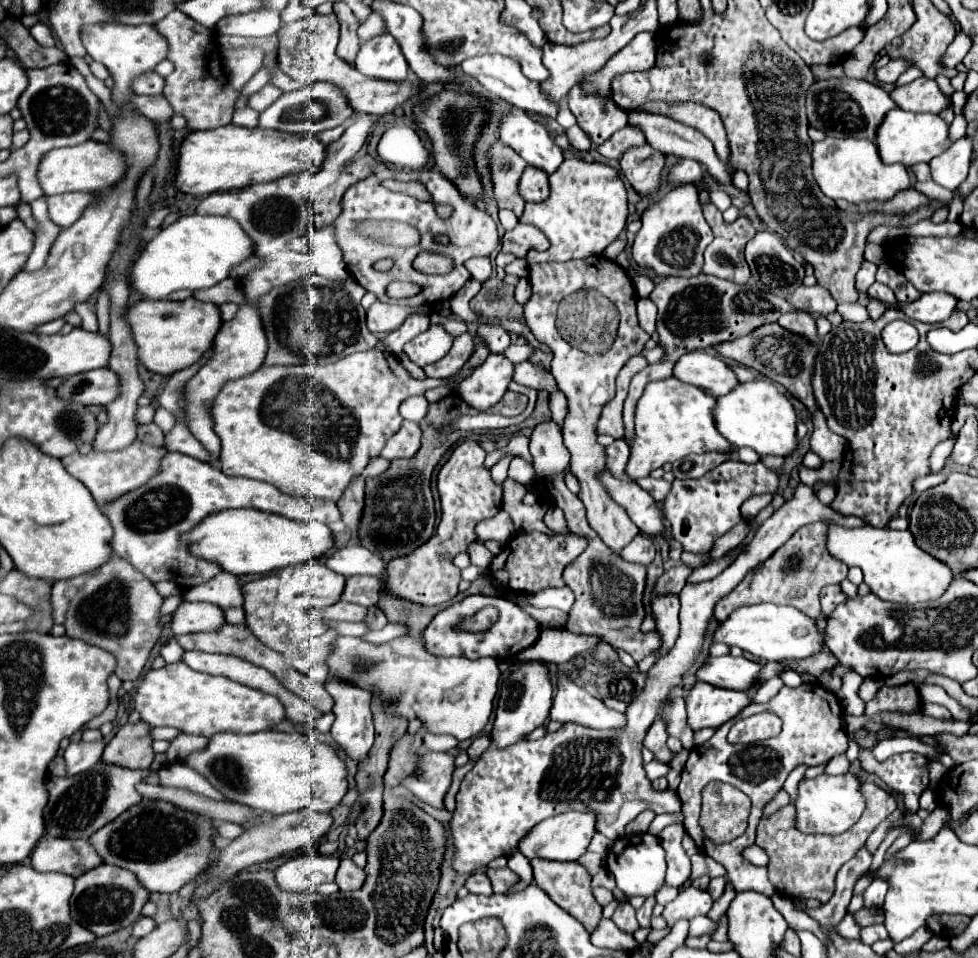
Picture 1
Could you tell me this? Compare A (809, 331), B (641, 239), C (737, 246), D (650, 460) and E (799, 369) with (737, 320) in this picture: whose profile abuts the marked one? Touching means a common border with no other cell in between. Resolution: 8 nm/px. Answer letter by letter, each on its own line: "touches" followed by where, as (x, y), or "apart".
A: touches (785, 312)
B: touches (679, 276)
C: touches (725, 279)
D: touches (636, 404)
E: touches (743, 335)

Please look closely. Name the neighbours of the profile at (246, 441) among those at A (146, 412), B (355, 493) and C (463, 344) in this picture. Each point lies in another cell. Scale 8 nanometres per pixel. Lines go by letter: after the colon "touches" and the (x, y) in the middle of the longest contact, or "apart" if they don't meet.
A: apart
B: touches (347, 486)
C: touches (440, 378)

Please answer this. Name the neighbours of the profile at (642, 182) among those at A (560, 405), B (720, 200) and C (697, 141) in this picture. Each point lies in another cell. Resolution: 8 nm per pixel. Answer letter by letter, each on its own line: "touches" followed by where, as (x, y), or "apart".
A: apart
B: apart
C: touches (655, 148)

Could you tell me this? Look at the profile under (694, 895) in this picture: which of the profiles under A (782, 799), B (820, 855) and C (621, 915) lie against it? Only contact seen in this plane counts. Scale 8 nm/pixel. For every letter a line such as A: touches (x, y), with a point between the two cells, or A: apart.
A: apart
B: apart
C: apart

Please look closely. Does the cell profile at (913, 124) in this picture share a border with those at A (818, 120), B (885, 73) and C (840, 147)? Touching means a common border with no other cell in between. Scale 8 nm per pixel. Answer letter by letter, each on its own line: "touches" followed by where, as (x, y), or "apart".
A: touches (882, 122)
B: apart
C: touches (888, 163)

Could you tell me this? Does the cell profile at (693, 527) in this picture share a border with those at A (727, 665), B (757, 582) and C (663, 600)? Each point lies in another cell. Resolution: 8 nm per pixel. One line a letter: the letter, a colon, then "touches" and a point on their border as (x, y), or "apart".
A: apart
B: apart
C: apart

